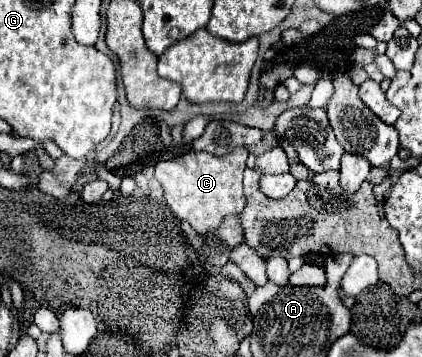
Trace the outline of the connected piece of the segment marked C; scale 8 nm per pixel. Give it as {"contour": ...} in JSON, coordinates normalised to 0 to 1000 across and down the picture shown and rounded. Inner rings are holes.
{"contour":[[[564,412],[531,440],[445,423],[403,451],[370,457],[370,501],[389,524],[393,569],[412,591],[412,602],[445,619],[469,653],[488,658],[517,641],[536,602],[573,597],[583,569],[573,541],[573,485],[583,479],[583,445],[583,412]]]}

